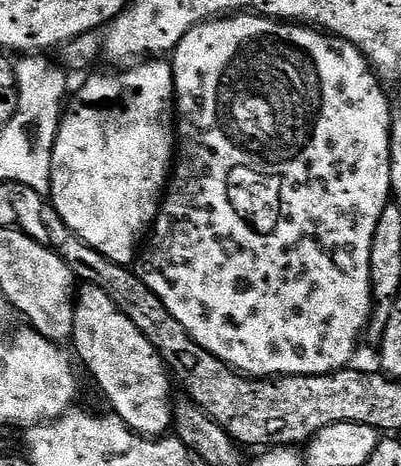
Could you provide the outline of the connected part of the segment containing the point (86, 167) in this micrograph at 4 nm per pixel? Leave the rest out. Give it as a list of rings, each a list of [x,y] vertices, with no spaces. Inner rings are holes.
[[[151,59],[149,73],[153,73],[153,83],[151,79],[145,83],[141,79],[137,81],[139,91],[143,85],[147,87],[139,101],[125,101],[123,109],[115,111],[99,111],[99,107],[91,107],[91,103],[85,103],[83,109],[74,109],[68,104],[65,111],[81,111],[81,115],[65,113],[55,136],[51,156],[50,204],[55,206],[57,215],[61,215],[65,224],[82,241],[118,265],[130,266],[136,260],[141,238],[154,225],[155,217],[159,214],[161,194],[173,168],[173,150],[177,145],[177,137],[173,132],[172,101],[175,95],[175,75],[172,66],[163,61],[166,60]]]

